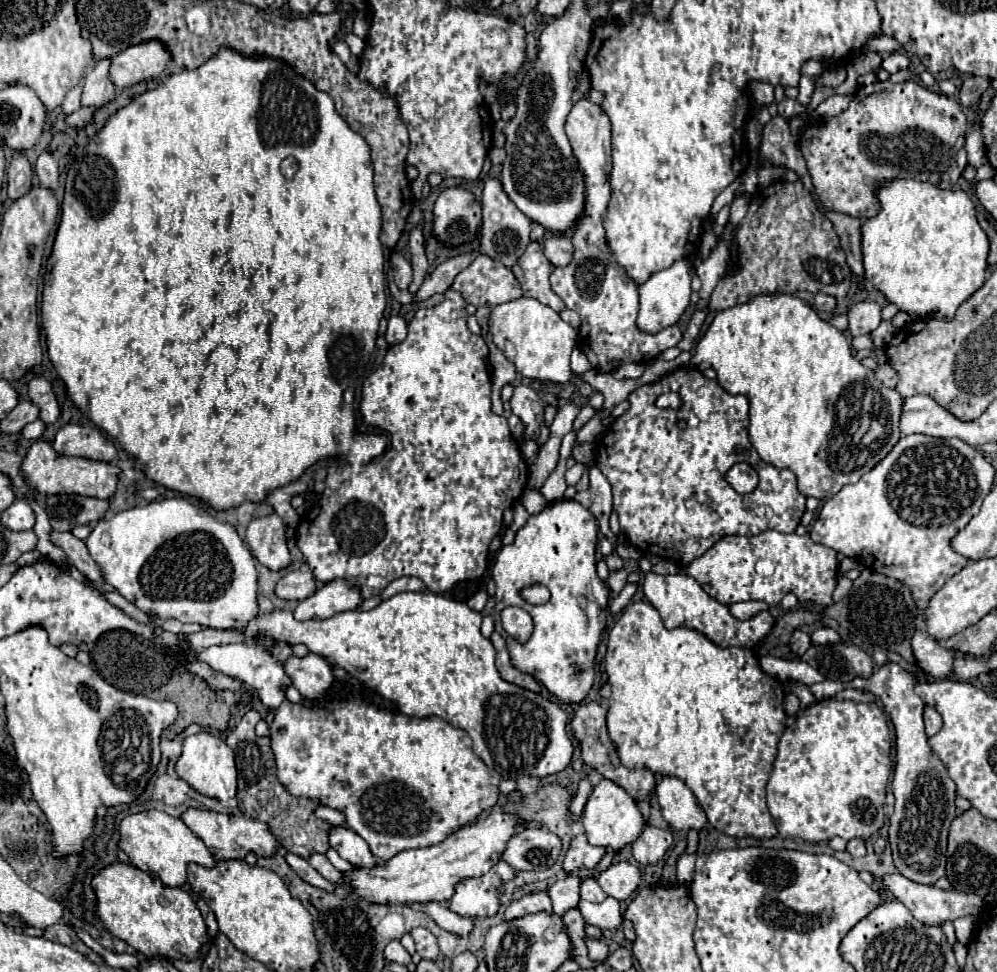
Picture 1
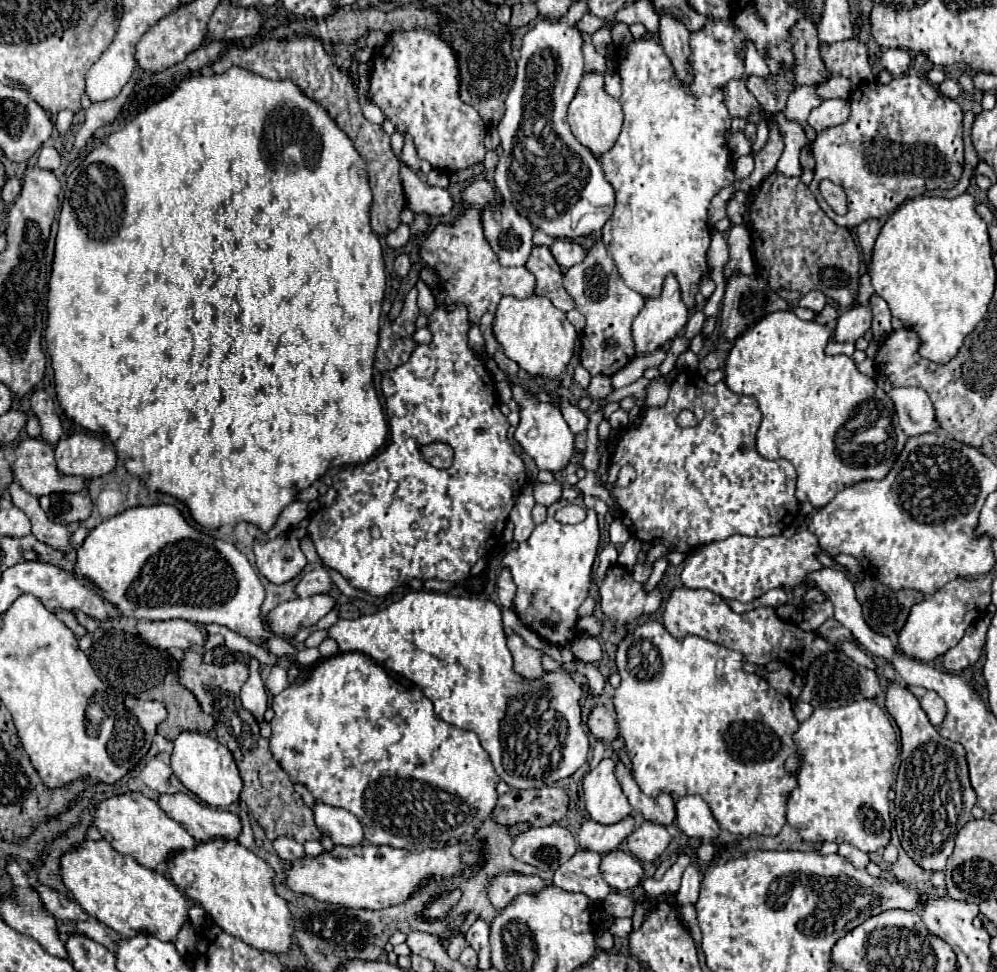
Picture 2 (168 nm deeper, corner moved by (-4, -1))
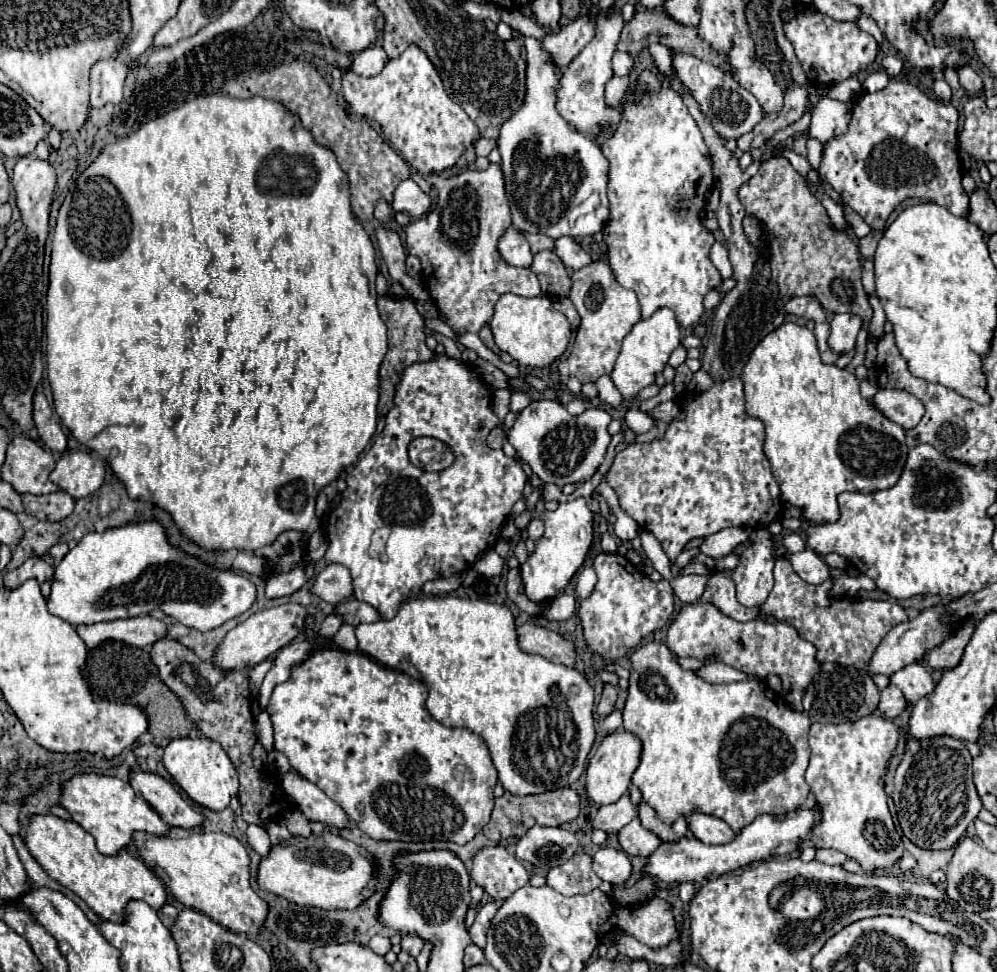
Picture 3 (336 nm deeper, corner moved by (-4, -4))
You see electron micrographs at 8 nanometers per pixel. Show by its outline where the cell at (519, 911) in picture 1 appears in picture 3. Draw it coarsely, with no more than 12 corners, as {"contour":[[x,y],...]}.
{"contour":[[499,844],[471,860],[471,878],[499,902],[529,884],[523,862]]}

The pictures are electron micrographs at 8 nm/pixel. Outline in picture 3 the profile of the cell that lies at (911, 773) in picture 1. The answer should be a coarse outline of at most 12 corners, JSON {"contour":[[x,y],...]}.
{"contour":[[909,740],[893,800],[903,834],[951,848],[981,810],[971,754]]}

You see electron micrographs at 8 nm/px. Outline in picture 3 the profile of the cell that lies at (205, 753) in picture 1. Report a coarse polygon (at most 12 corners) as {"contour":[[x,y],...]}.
{"contour":[[177,738],[163,766],[199,806],[225,810],[237,770],[219,742]]}

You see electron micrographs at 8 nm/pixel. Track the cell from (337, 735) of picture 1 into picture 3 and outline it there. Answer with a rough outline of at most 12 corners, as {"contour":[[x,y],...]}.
{"contour":[[317,648],[273,746],[375,840],[467,844],[485,742],[423,682]]}

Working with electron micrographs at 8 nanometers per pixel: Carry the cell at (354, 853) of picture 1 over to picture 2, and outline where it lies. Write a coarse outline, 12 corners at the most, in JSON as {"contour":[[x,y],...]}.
{"contour":[[325,803],[313,807],[319,831],[335,845],[363,843],[355,815]]}

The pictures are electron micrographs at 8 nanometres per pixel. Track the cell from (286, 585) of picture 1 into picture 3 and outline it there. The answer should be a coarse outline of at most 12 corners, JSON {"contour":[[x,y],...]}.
{"contour":[[329,564],[313,580],[313,594],[329,604],[353,596],[351,574]]}

